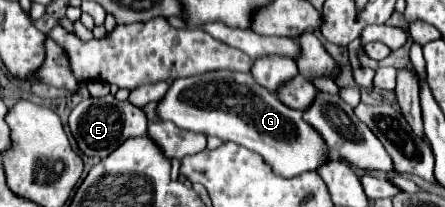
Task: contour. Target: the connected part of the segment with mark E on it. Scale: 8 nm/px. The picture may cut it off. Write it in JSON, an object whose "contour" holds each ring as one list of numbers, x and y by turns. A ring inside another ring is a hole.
{"contour":[[114,95,90,97,90,99,80,101,72,109,68,125,70,125,70,131,72,131,80,151,90,157,100,157,100,159,110,155,128,137,140,137,148,131,146,113,140,107,132,105,130,101,118,101]]}

